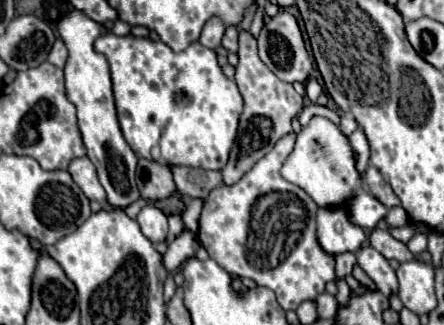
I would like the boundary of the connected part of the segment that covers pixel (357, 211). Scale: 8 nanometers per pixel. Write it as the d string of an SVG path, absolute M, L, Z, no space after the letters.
M312 117L312 121L302 127L296 135L292 153L280 169L280 175L304 189L318 207L346 209L350 221L362 229L374 229L376 223L388 213L388 209L366 189L362 173L356 169L356 151L352 149L350 139L330 119Z

